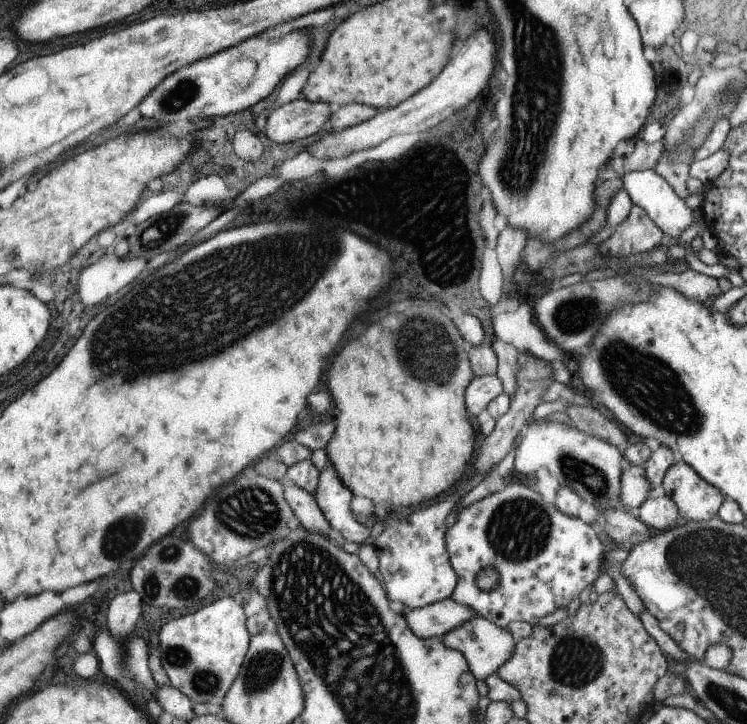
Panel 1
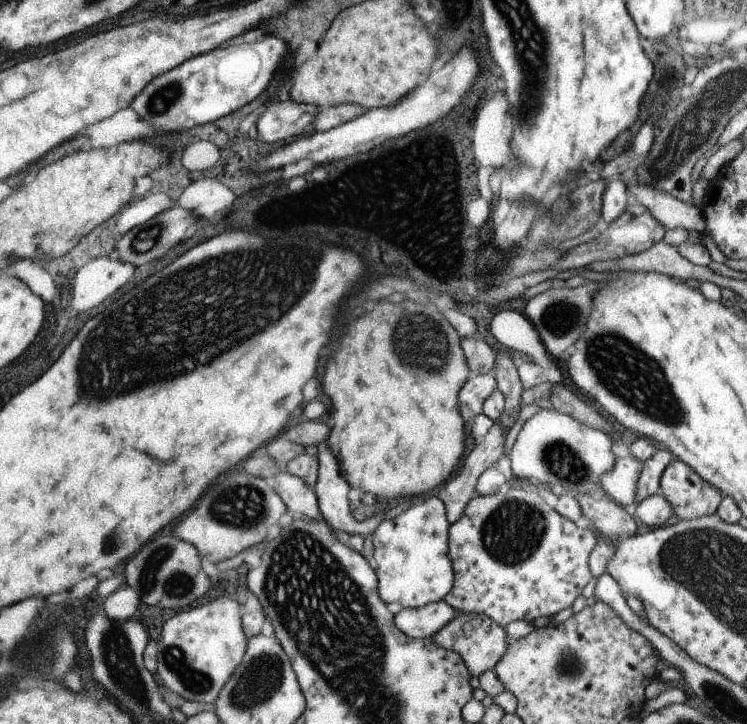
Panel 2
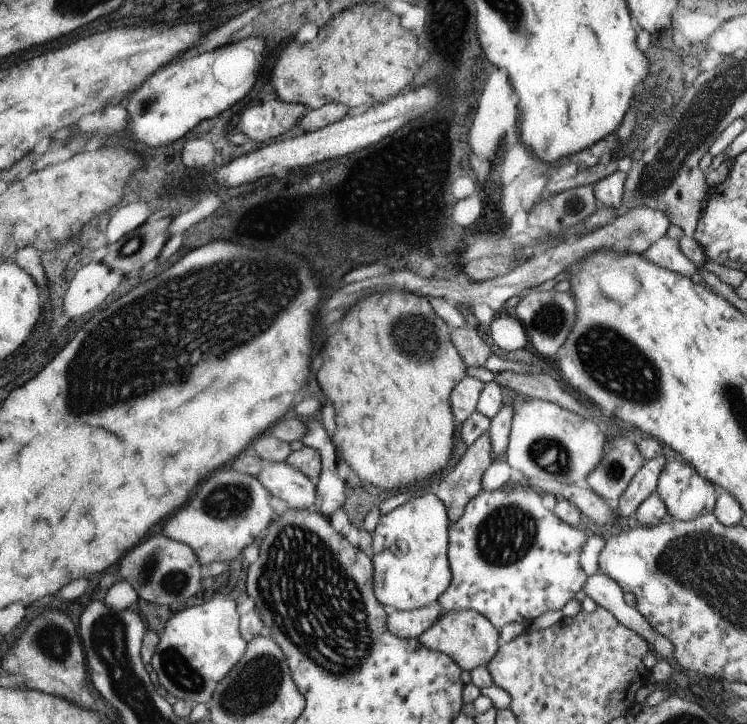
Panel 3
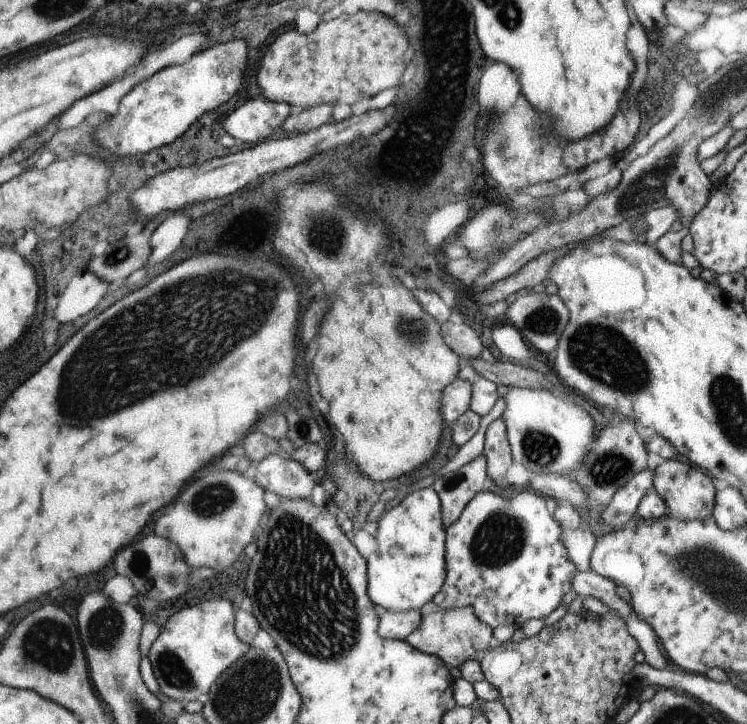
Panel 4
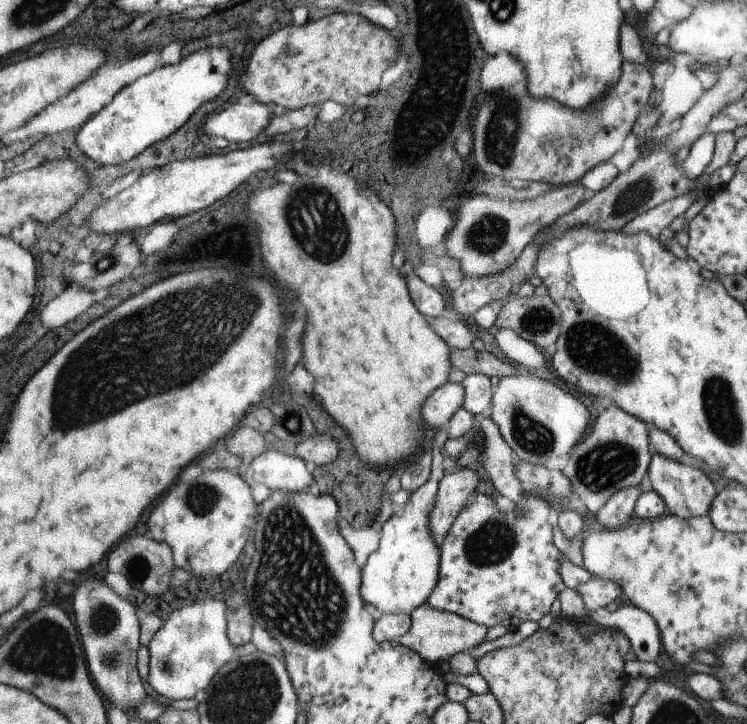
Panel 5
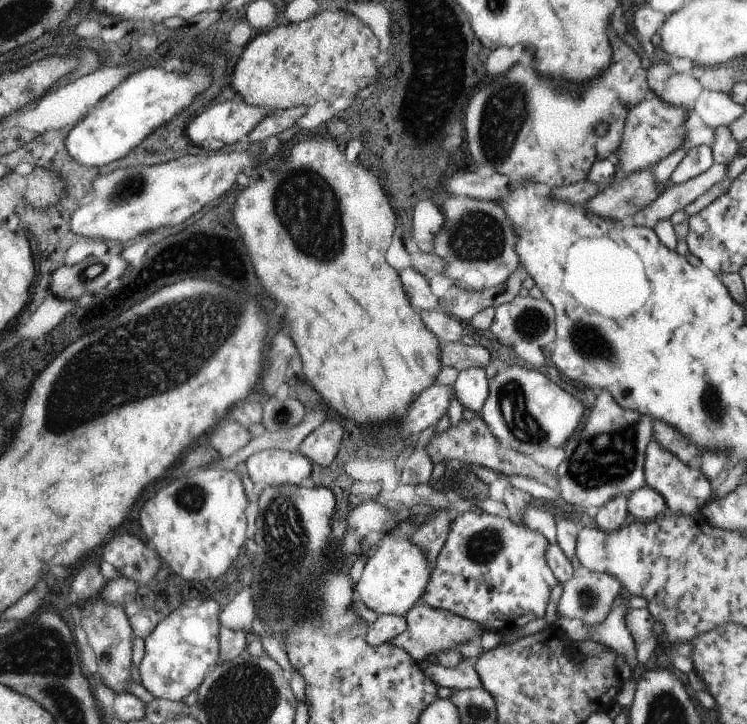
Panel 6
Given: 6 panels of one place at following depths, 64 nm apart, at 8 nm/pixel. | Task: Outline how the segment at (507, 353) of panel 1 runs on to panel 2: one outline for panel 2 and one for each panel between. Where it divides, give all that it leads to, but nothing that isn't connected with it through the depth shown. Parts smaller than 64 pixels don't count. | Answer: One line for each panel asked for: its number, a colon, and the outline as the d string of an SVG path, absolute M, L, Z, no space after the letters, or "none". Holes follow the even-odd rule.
2: M497 354L497 364L493 368L493 376L497 380L497 390L505 396L505 408L499 414L499 418L495 420L495 422L499 422L499 428L505 438L517 420L517 410L521 404L519 396L523 392L523 386L515 372L515 362L511 358L507 358L505 354Z

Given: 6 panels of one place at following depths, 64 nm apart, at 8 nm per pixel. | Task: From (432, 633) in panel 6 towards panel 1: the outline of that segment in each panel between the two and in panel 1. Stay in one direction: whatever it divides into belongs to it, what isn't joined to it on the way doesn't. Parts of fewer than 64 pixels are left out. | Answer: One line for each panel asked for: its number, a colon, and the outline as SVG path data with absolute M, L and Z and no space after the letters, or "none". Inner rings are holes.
1: M473 614L471 620L467 620L467 622L455 626L453 630L449 630L449 632L441 638L441 642L443 642L449 650L457 650L457 652L463 654L463 658L465 658L465 662L467 662L471 674L473 674L477 680L487 680L489 676L497 674L497 670L511 658L513 648L515 648L509 630L505 630L505 628L497 626L497 624L493 624L491 620L487 620L487 618L483 618L483 616L475 616L475 614Z
2: M455 614L455 618L449 620L441 630L437 630L429 640L435 642L437 648L459 654L467 672L473 676L479 676L485 670L491 670L501 660L501 656L505 654L505 648L507 648L503 628L481 614Z
3: M451 610L451 612L443 612L435 622L431 622L431 626L427 630L423 630L415 640L433 652L441 652L445 656L449 656L461 670L471 672L473 668L481 668L485 666L493 654L497 654L499 650L499 638L497 638L497 628L487 622L487 618L483 618L479 612L475 610Z
4: M469 608L465 610L435 610L435 612L421 612L419 616L419 626L405 638L405 642L409 646L413 646L415 650L423 652L423 654L431 654L439 660L443 660L447 666L459 668L465 660L479 660L485 652L487 646L493 642L491 638L491 628L483 622L479 622L479 618L475 618L475 614L471 614Z
5: M421 604L419 608L415 608L409 614L409 618L411 618L411 626L409 626L407 634L401 634L397 638L397 642L401 646L405 646L407 650L415 652L417 656L421 656L427 664L435 664L437 660L449 660L455 654L469 652L473 646L483 642L483 636L487 632L487 628L477 624L477 622L471 622L459 614L435 610L427 604Z

